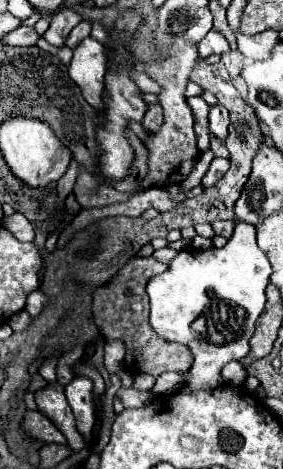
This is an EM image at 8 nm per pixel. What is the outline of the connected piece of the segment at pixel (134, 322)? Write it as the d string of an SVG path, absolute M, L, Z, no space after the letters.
M134 256L132 260L128 260L124 264L124 268L120 268L120 272L116 272L114 278L110 278L110 282L106 282L104 286L98 286L92 294L94 304L94 322L98 326L98 330L102 332L102 336L106 340L124 340L126 342L126 358L124 358L124 366L128 372L134 370L142 370L148 372L152 376L160 376L162 372L168 370L176 370L176 372L186 372L192 366L192 354L184 344L178 342L168 342L164 338L160 338L150 322L148 322L148 296L146 296L146 284L152 276L164 272L168 266L158 262L154 256L148 258L140 258Z

